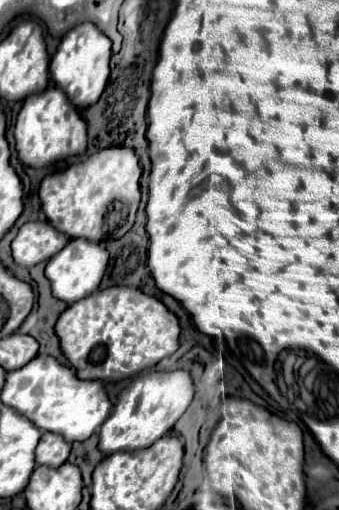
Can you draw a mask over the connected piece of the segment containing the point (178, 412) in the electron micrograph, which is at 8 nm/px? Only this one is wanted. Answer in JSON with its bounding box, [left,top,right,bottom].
[99,370,195,456]

